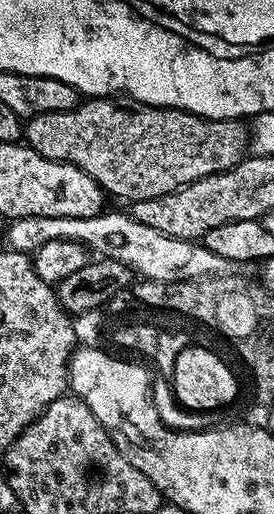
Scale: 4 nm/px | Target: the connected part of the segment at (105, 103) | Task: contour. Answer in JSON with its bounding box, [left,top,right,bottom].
[24,98,252,202]

